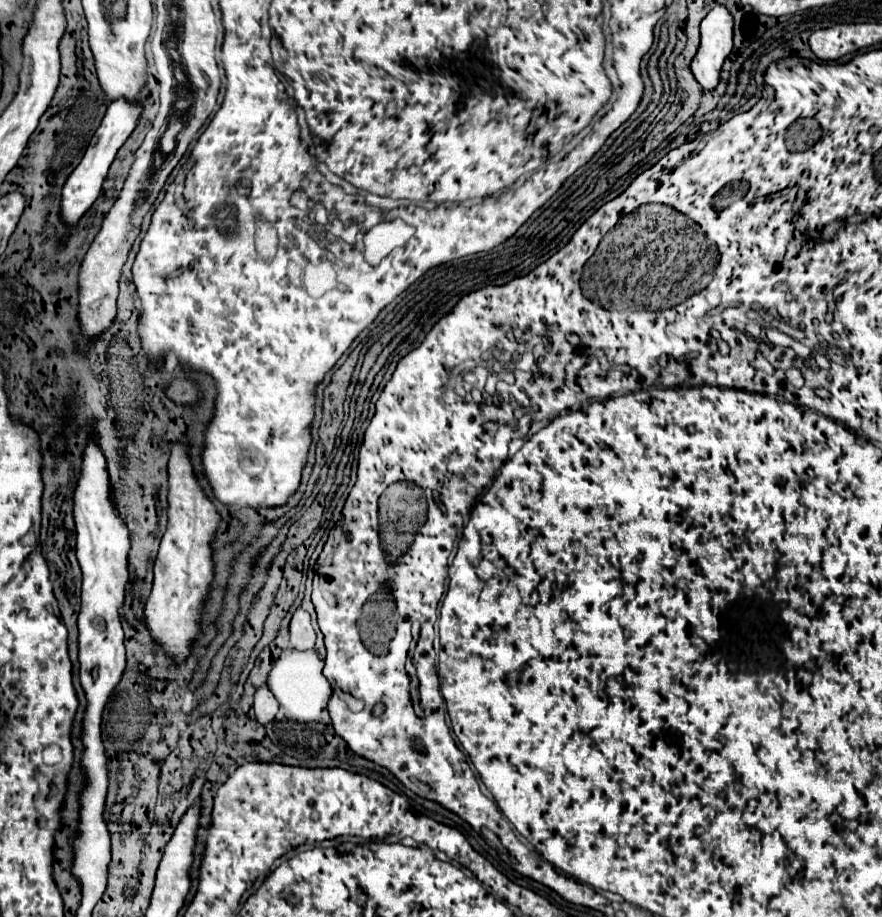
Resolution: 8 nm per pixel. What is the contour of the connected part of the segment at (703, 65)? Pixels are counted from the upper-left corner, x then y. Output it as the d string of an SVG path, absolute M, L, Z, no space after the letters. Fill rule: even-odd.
M715 5L701 23L701 45L691 61L691 71L705 91L719 83L723 61L733 49L733 17L725 5Z

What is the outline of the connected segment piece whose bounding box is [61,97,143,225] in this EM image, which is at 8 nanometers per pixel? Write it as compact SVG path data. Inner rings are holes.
M123 97L115 99L109 107L107 107L107 113L99 125L99 129L95 131L89 147L87 147L87 153L85 157L81 159L81 163L77 165L77 169L69 175L65 187L63 187L63 199L61 199L61 219L67 223L67 225L75 225L83 213L95 203L95 199L99 197L101 193L101 185L107 177L107 171L109 171L109 165L113 163L117 151L123 147L123 143L127 141L127 137L131 135L131 131L135 129L139 117L141 117L141 103L139 101L127 101Z

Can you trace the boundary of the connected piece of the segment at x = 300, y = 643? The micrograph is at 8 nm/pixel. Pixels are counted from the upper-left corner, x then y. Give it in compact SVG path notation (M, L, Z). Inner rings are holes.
M297 609L291 619L291 647L297 651L307 651L315 647L315 629L311 627L311 617L307 611Z

